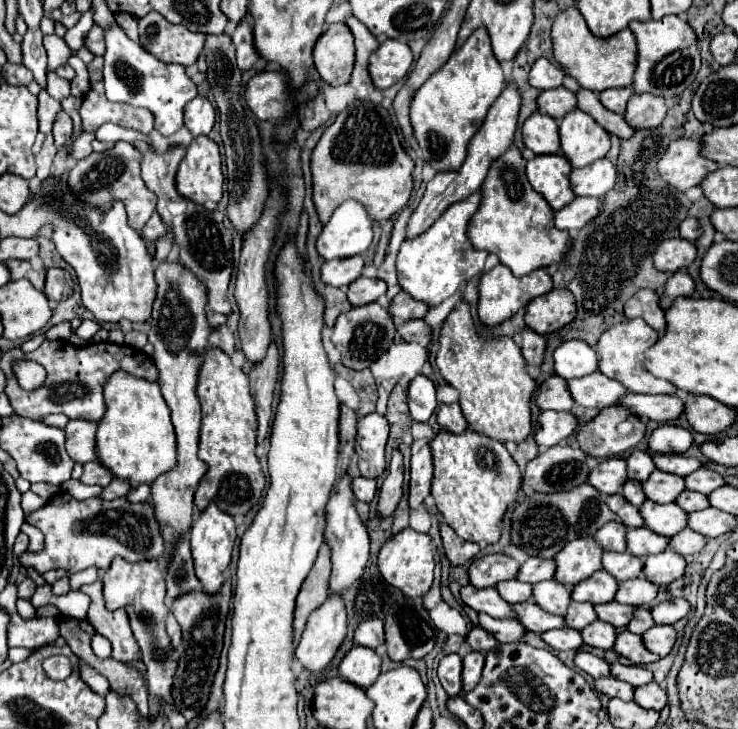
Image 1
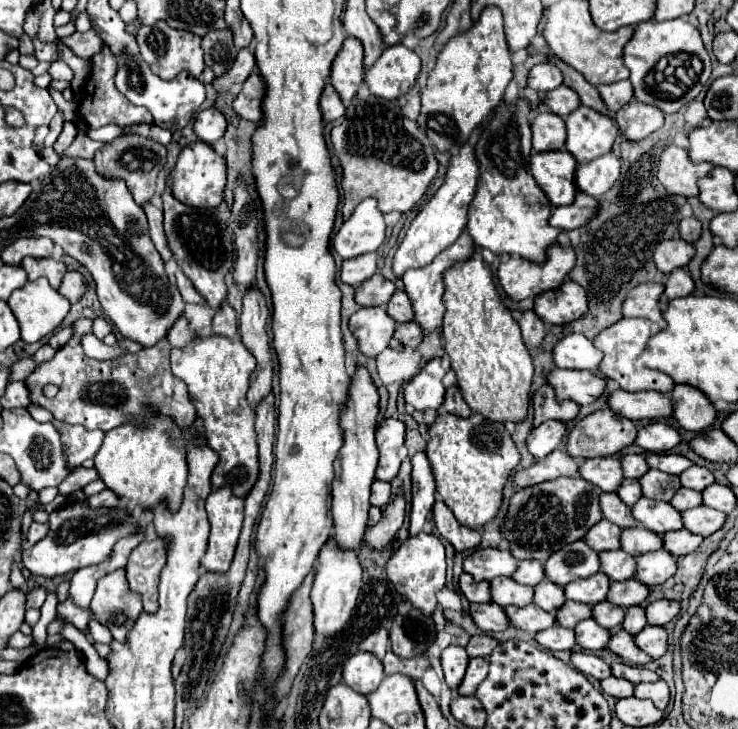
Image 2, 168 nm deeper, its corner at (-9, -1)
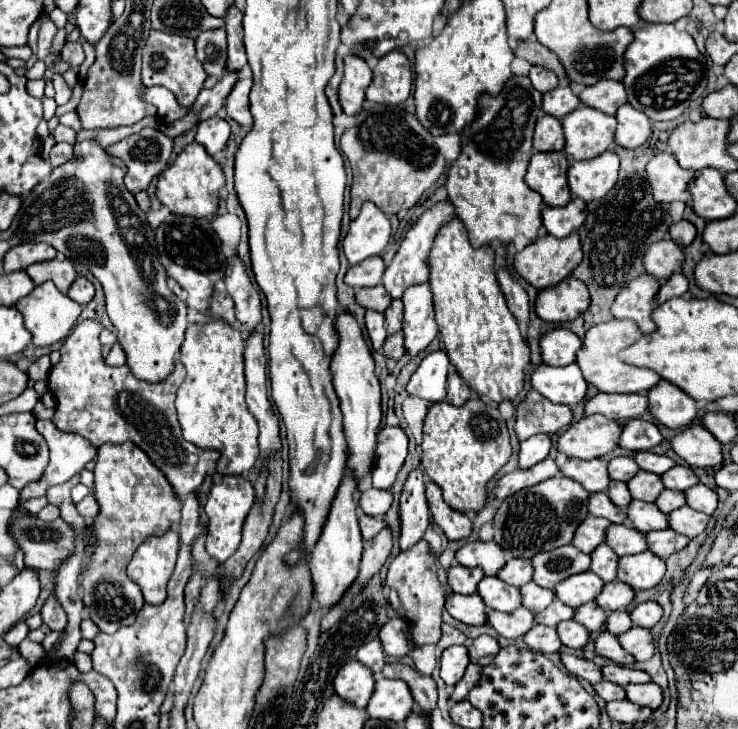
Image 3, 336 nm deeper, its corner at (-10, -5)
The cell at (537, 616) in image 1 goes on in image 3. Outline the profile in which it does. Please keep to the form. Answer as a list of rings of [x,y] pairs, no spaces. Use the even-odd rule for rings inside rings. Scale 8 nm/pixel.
[[[517,608],[511,614],[499,614],[497,610],[489,610],[487,620],[503,638],[509,640],[523,638],[523,634],[527,634],[527,630],[535,626],[535,614],[527,608]]]

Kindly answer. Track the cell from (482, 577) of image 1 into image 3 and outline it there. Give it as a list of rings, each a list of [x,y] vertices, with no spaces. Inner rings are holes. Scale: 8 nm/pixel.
[[[467,542],[457,552],[457,562],[469,568],[483,568],[485,576],[495,576],[503,568],[505,554],[497,542]]]

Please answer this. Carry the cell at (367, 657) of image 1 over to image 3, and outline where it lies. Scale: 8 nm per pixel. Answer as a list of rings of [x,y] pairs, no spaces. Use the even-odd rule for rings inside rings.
[[[351,660],[339,668],[333,686],[337,696],[353,702],[359,708],[365,708],[375,690],[375,678],[373,672],[359,660]]]

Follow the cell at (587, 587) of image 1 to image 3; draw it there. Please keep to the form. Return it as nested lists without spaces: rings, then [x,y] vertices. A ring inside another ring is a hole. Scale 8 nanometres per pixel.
[[[583,572],[583,574],[575,574],[563,582],[559,582],[555,586],[555,596],[565,602],[571,608],[579,608],[587,602],[593,602],[599,594],[599,590],[603,590],[603,580],[591,572]]]

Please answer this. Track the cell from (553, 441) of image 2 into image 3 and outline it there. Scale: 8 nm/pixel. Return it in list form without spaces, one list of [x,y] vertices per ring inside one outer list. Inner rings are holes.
[[[535,434],[527,440],[521,442],[521,452],[519,452],[519,466],[521,468],[531,468],[537,462],[545,460],[551,450],[551,438],[549,434]]]

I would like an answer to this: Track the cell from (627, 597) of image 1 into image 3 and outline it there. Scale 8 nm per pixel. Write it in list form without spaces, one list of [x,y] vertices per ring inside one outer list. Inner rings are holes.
[[[615,580],[615,582],[609,582],[603,586],[603,590],[595,602],[603,610],[615,612],[615,610],[627,610],[631,606],[633,598],[635,598],[635,590],[631,590],[631,586],[627,586],[625,582]]]

